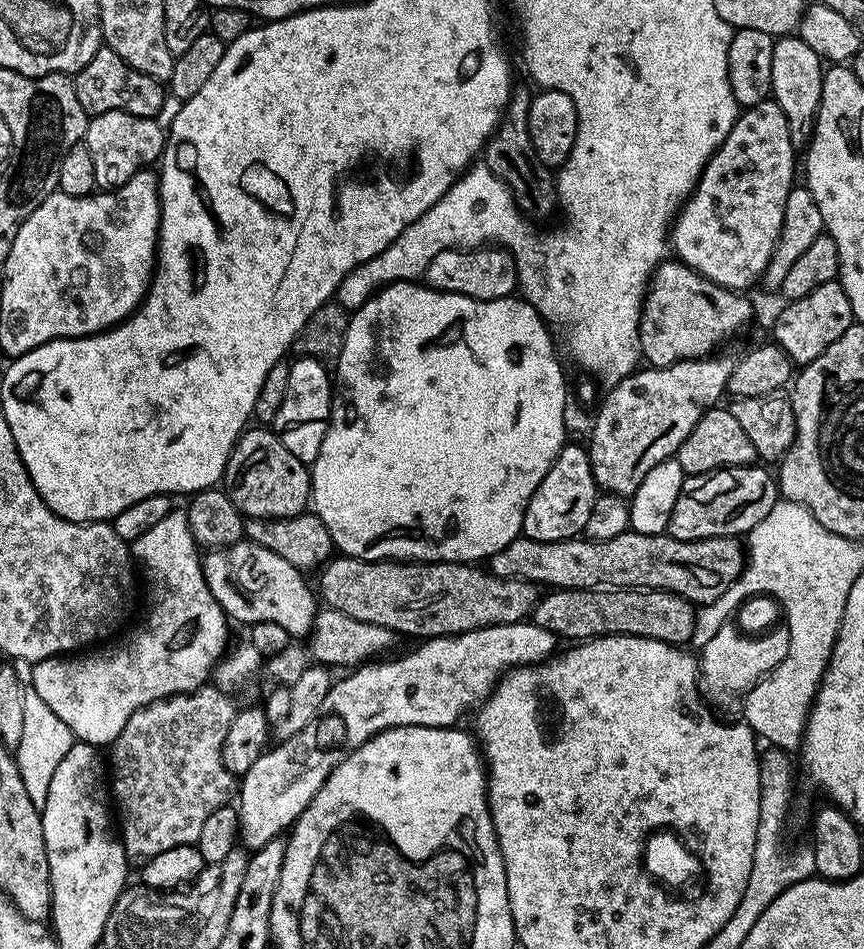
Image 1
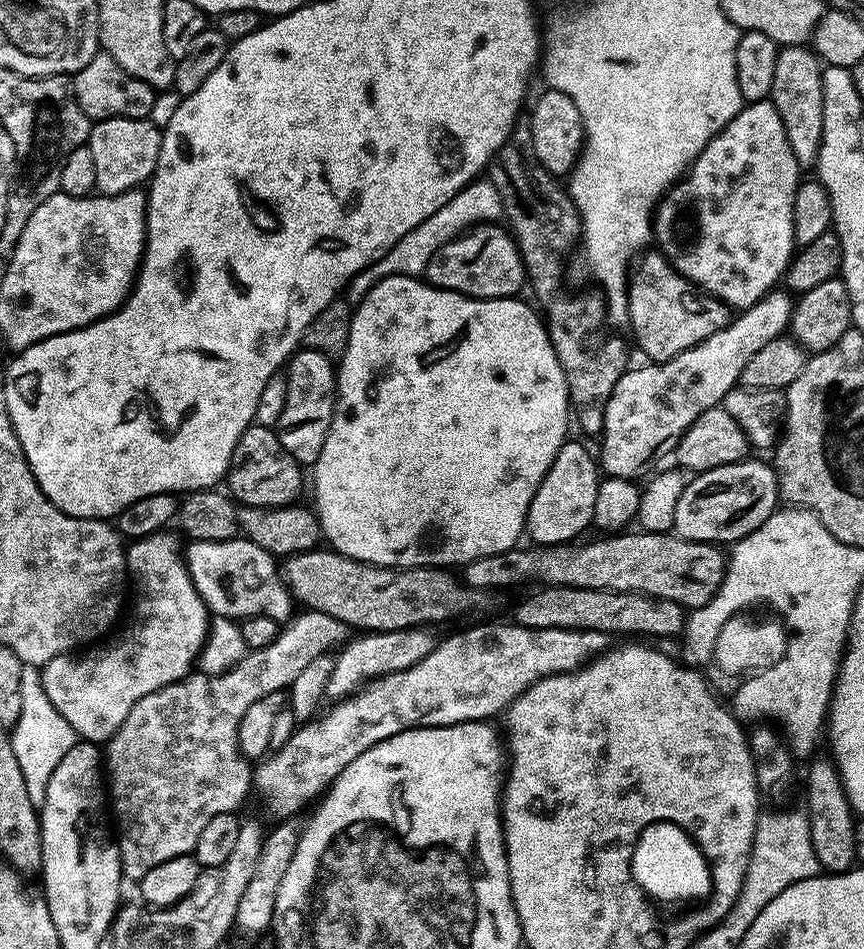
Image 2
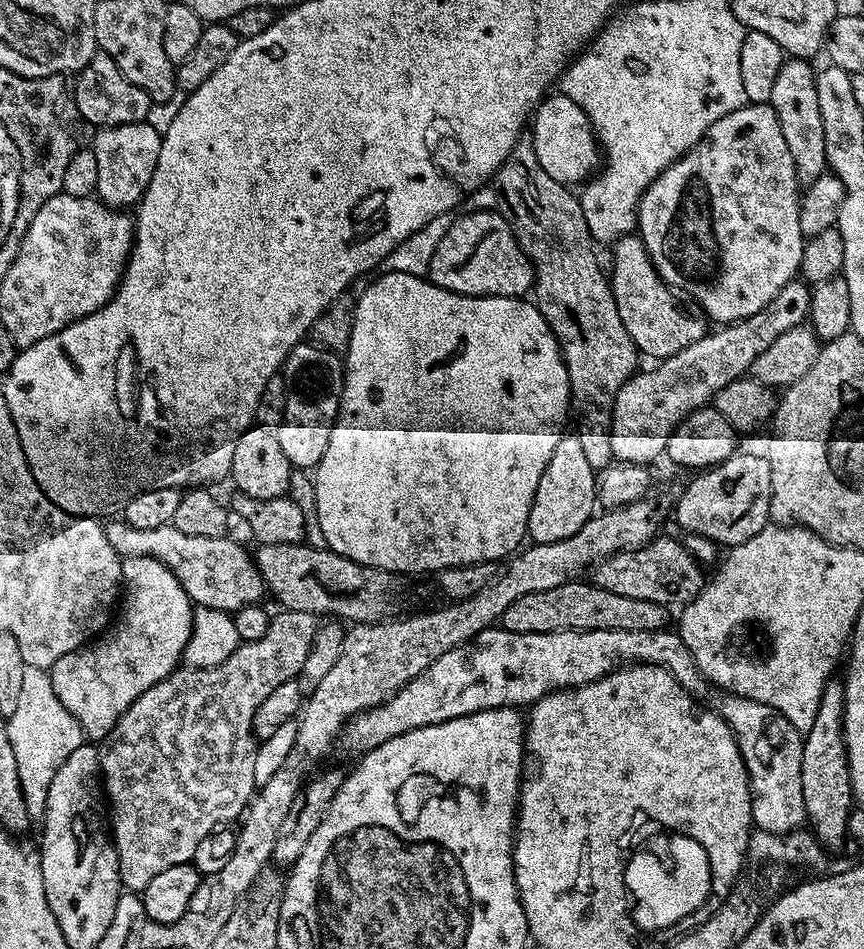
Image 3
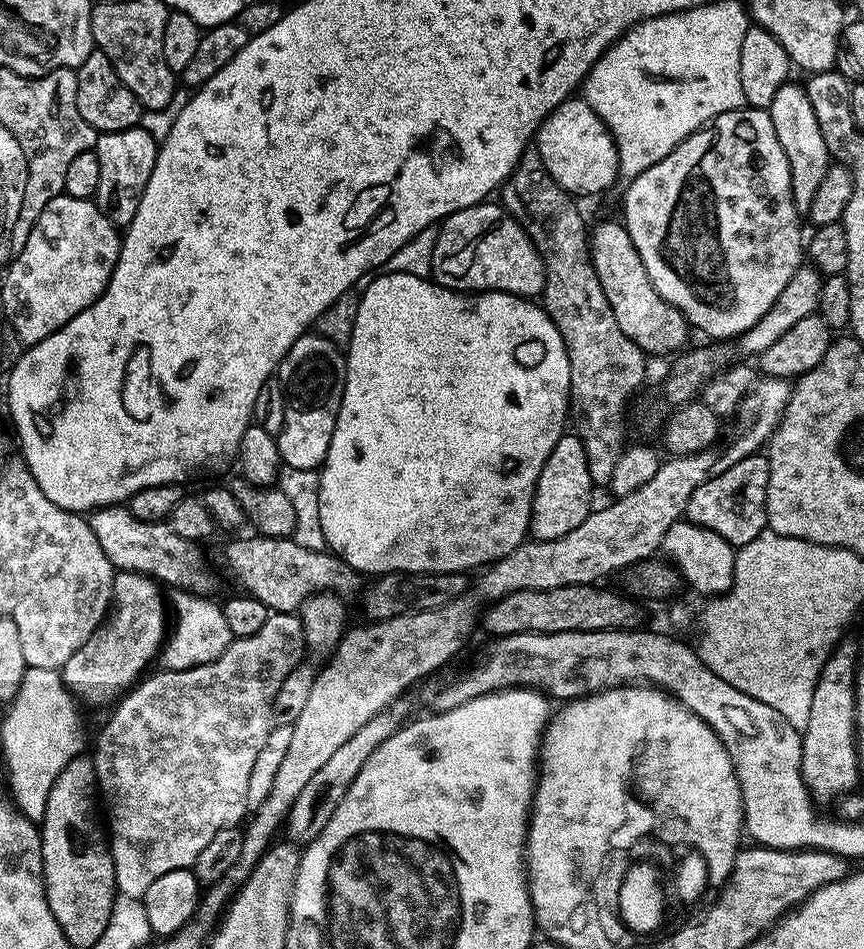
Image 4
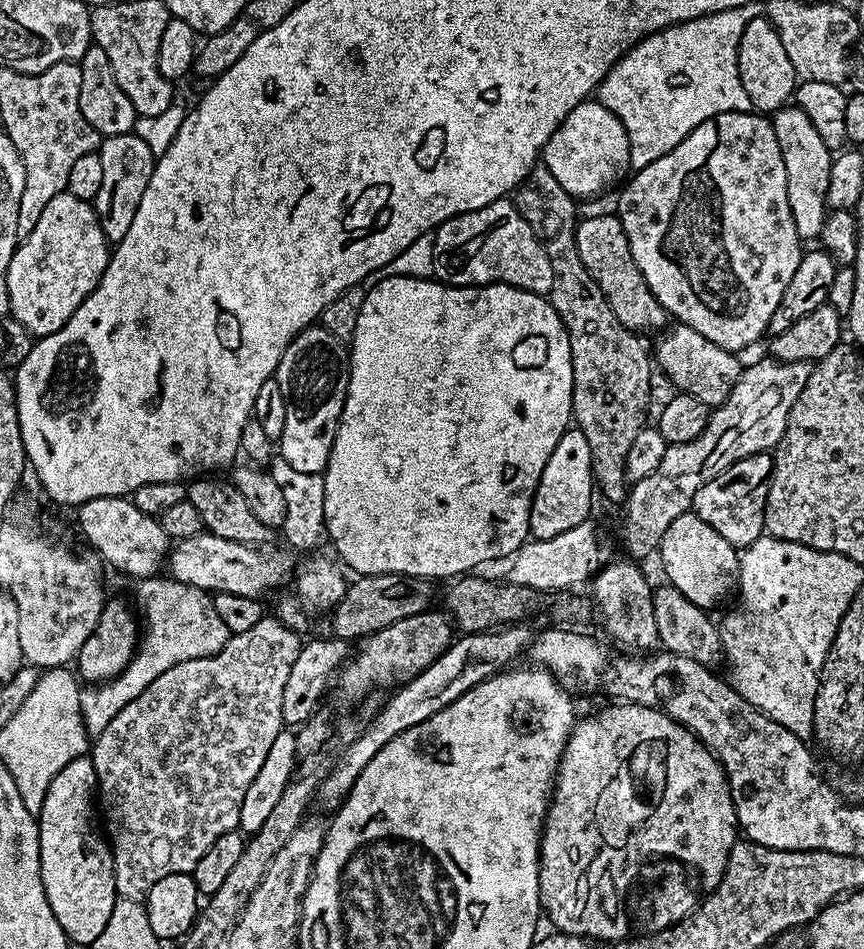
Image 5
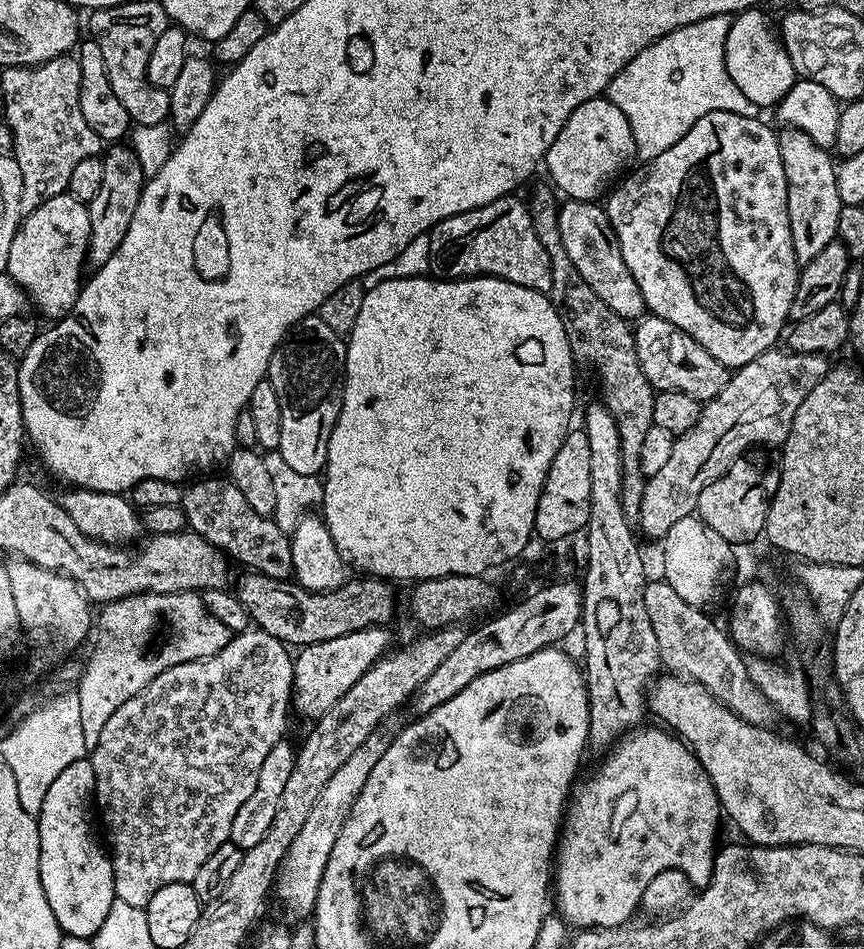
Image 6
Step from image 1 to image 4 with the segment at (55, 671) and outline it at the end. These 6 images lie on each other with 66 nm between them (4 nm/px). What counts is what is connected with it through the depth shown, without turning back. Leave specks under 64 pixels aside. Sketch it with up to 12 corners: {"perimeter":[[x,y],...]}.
{"perimeter":[[117,571],[104,622],[62,669],[77,701],[111,705],[153,667],[166,596]]}

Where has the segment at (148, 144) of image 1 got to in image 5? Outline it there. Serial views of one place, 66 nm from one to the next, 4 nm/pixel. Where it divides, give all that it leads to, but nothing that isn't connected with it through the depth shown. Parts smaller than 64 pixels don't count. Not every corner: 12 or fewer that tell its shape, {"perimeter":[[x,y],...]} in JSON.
{"perimeter":[[135,131],[105,136],[94,207],[126,238],[158,156]]}

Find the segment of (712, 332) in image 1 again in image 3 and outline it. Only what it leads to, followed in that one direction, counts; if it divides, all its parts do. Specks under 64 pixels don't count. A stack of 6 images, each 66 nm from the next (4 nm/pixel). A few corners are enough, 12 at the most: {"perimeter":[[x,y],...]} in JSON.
{"perimeter":[[639,235],[611,245],[618,318],[663,362],[709,331],[680,304]]}

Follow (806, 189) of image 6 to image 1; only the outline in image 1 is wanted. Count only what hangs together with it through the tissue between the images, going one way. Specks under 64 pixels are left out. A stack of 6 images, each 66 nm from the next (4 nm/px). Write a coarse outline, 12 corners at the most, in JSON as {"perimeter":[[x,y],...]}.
{"perimeter":[[799,34],[779,37],[771,99],[792,147],[811,141],[825,65]]}

